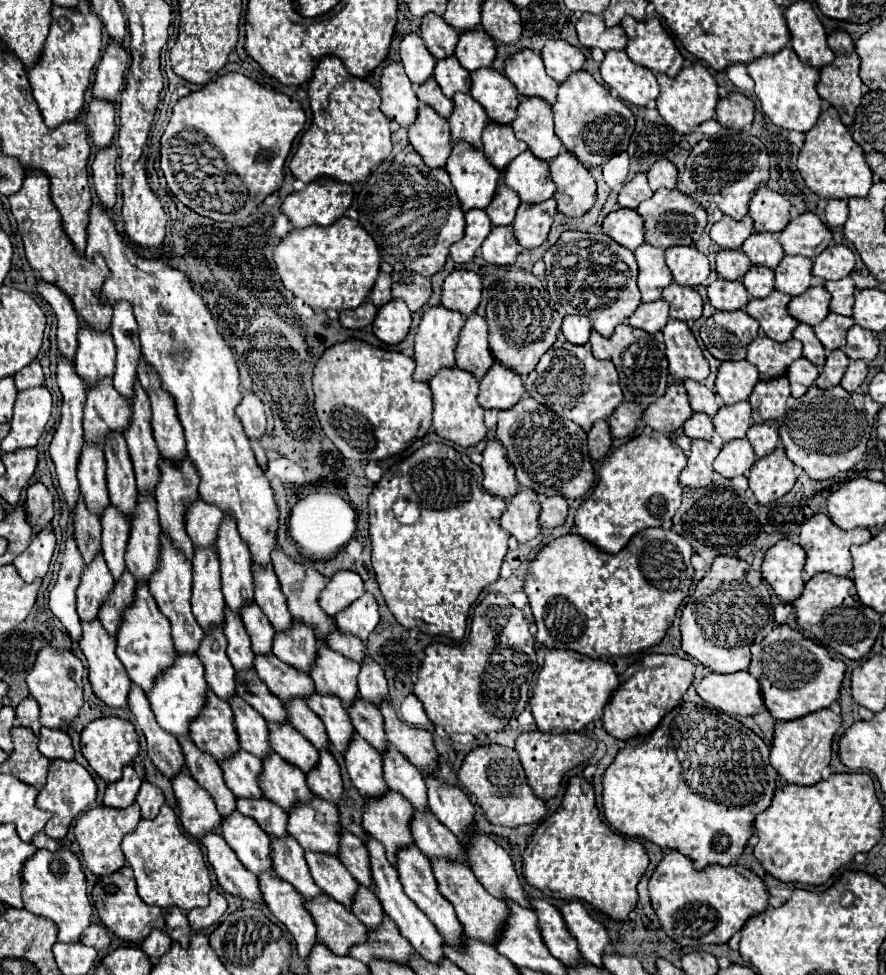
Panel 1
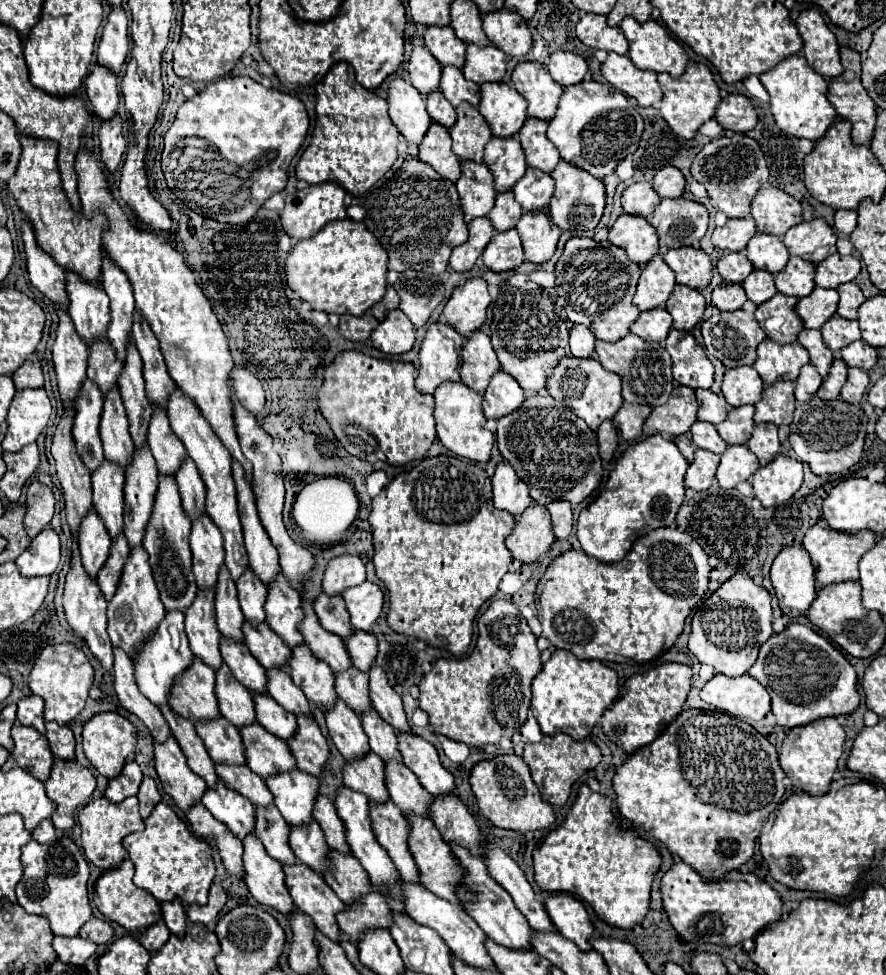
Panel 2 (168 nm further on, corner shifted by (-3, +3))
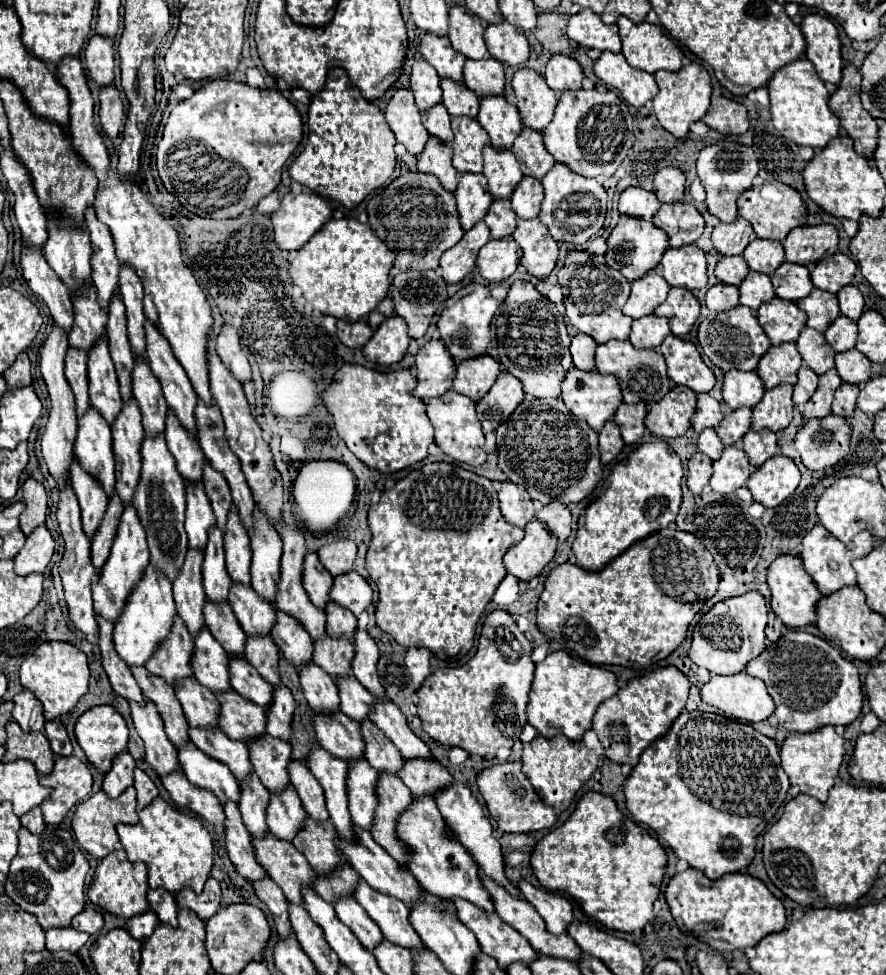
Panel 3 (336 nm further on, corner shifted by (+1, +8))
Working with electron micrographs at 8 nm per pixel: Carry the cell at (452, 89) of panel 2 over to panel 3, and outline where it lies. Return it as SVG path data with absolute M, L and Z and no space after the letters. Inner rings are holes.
M443 79L441 81L441 89L443 89L443 105L447 107L451 117L477 117L479 111L479 97L469 91L463 83L455 83L451 79Z

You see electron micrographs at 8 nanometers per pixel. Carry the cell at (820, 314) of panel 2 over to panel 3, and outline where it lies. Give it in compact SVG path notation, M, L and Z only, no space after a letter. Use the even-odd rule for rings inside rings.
M813 289L809 297L797 301L797 307L807 313L807 327L813 327L821 333L825 333L827 327L841 315L837 295L819 289Z

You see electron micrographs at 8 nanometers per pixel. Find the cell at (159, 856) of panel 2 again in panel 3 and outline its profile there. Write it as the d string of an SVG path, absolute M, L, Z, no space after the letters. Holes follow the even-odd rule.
M155 797L143 811L139 811L139 823L119 823L117 835L127 851L129 861L143 861L147 865L151 889L163 887L175 893L181 887L191 887L195 893L203 891L213 865L213 843L201 819L179 811L163 797Z

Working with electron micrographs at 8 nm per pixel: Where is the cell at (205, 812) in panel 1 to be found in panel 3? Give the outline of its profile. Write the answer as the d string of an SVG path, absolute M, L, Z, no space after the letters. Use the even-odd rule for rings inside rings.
M145 699L145 705L139 705L135 701L129 701L129 705L131 705L133 725L145 743L147 763L159 775L167 775L171 771L181 769L177 761L175 745L165 735L165 727L161 715L157 713L157 707L149 699Z

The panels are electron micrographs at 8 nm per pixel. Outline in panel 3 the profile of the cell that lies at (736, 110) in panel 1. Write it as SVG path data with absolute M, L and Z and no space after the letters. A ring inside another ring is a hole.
M713 97L703 123L723 135L743 135L749 129L747 109L727 97Z

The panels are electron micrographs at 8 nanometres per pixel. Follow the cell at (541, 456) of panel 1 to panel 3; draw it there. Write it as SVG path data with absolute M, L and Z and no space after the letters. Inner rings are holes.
M527 395L507 423L497 429L497 449L499 447L499 467L507 473L509 481L523 485L533 501L543 505L555 499L563 505L579 503L597 487L603 475L597 433L587 421L575 417L561 399L535 399ZM559 453L563 453L565 459L559 459Z

